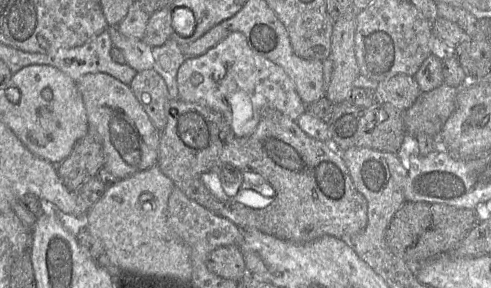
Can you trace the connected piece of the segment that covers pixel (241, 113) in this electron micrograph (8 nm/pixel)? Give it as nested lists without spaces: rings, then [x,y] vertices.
[[[232,32],[200,56],[187,57],[178,69],[177,85],[181,100],[203,104],[220,112],[237,137],[247,137],[254,132],[263,107],[275,108],[294,121],[306,112],[307,107],[286,72],[279,65],[253,51],[241,32]]]

